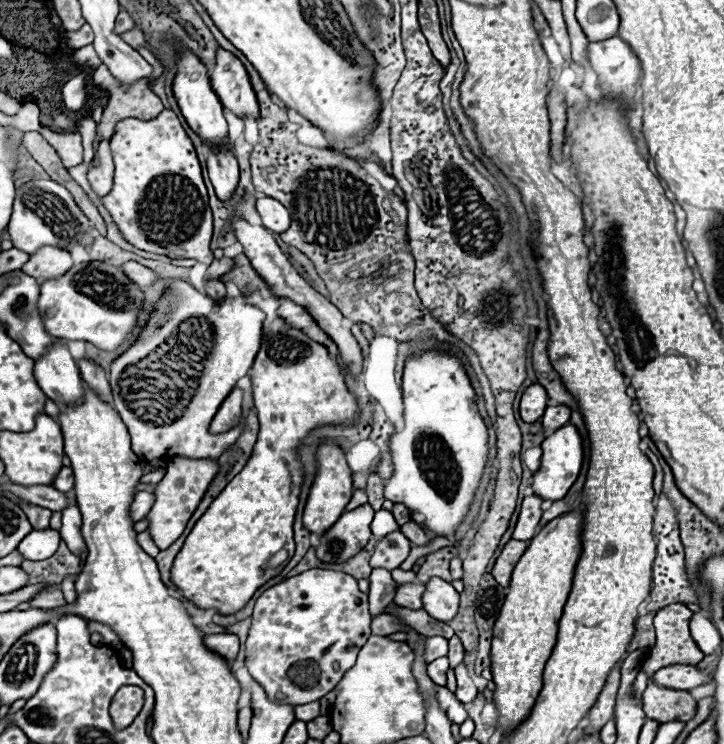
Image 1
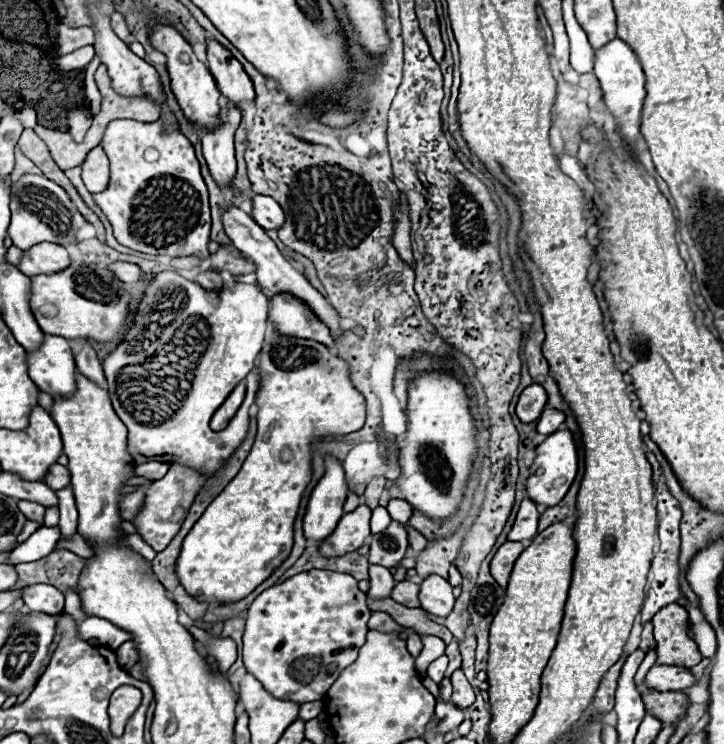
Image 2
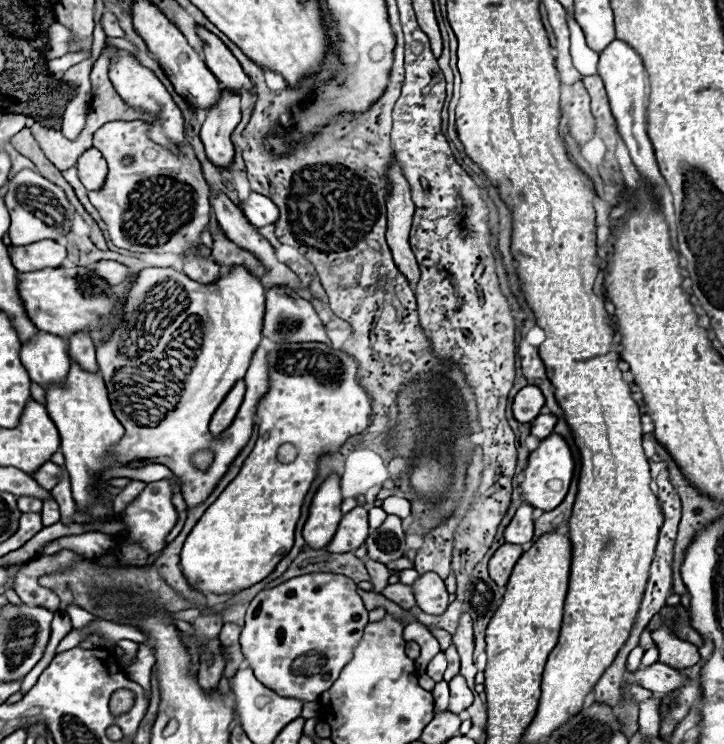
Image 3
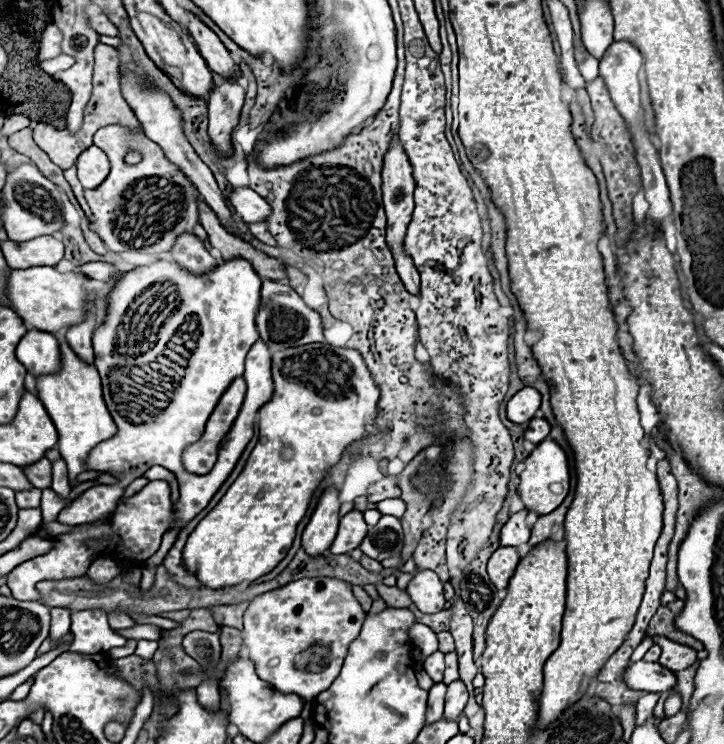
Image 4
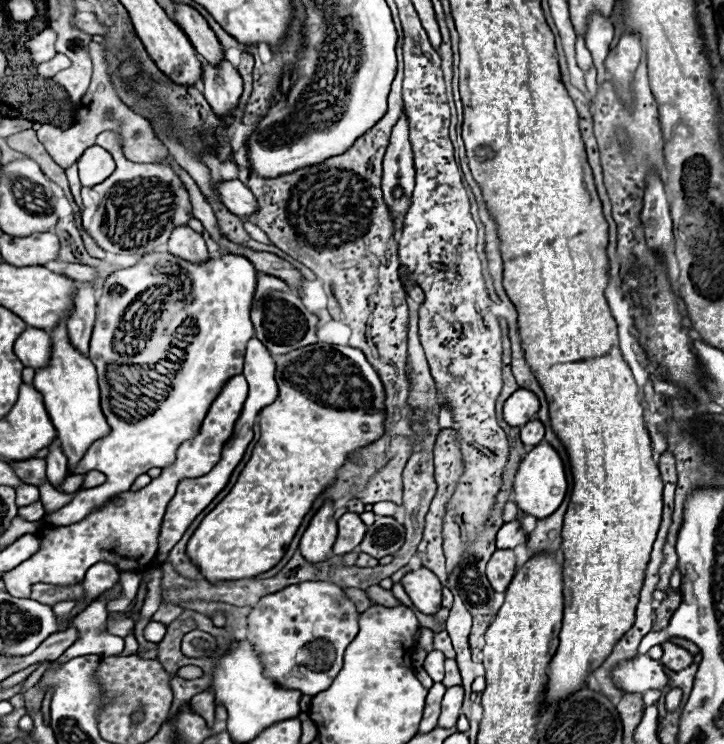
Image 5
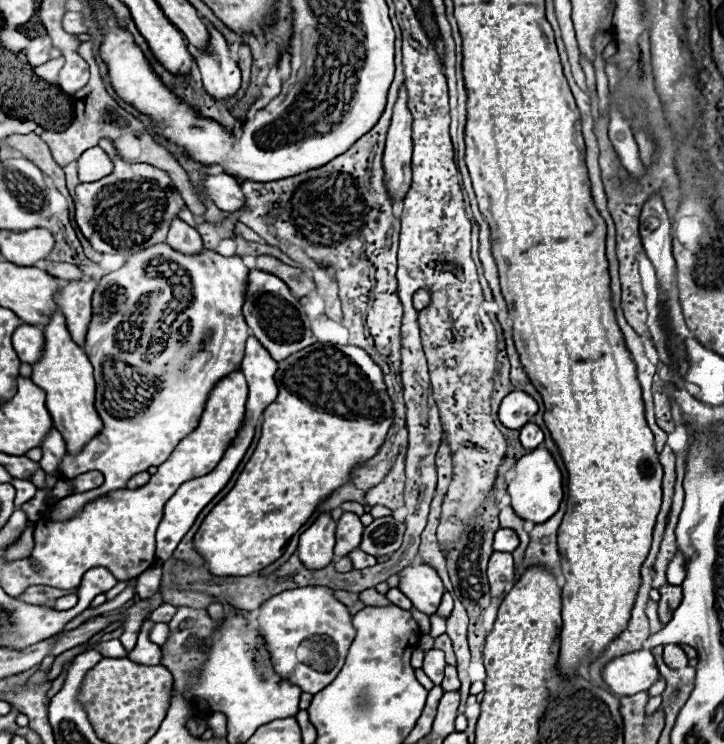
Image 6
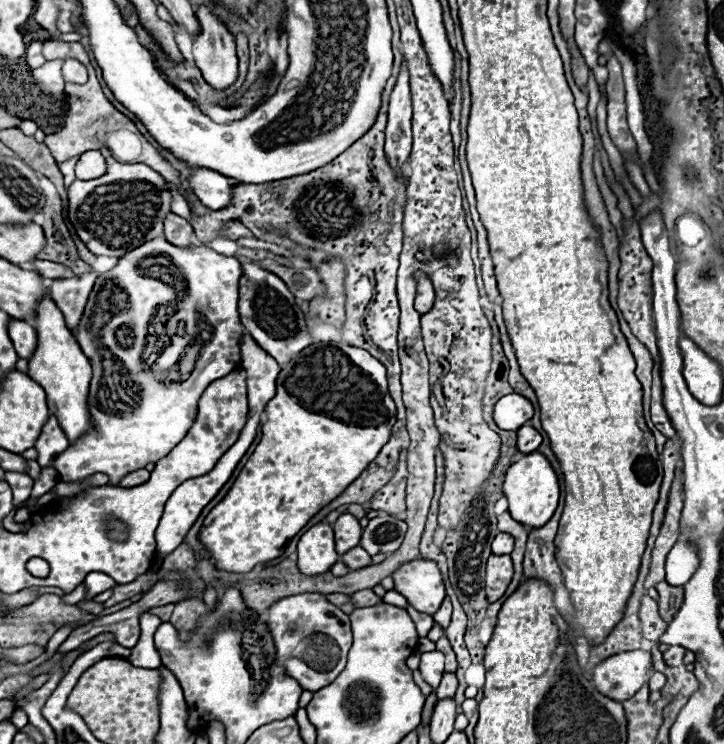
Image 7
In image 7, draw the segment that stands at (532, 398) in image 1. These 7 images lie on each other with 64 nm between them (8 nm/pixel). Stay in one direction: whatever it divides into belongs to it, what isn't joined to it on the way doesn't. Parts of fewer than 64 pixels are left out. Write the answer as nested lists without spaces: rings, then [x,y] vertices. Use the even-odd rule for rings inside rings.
[[[508,394],[508,396],[500,398],[494,406],[494,420],[496,420],[498,428],[502,428],[502,430],[516,432],[532,416],[534,416],[532,402],[520,394]]]

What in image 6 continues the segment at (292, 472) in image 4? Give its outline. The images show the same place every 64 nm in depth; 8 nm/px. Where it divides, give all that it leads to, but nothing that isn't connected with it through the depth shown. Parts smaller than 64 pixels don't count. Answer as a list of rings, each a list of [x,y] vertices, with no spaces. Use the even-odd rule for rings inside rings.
[[[316,342],[292,356],[288,356],[288,360],[278,362],[278,372],[276,372],[276,384],[278,384],[278,398],[264,410],[264,422],[262,422],[262,436],[258,440],[258,446],[252,454],[252,458],[246,462],[242,474],[238,476],[234,488],[210,510],[210,514],[204,518],[202,526],[198,528],[196,536],[194,536],[194,548],[204,556],[206,566],[212,574],[216,576],[250,576],[252,572],[258,572],[262,568],[266,568],[268,564],[272,564],[274,560],[278,560],[282,556],[282,548],[288,544],[290,536],[294,536],[306,522],[308,518],[316,512],[318,504],[322,504],[328,496],[332,496],[334,490],[338,490],[340,486],[344,486],[350,480],[350,474],[354,468],[362,466],[366,460],[370,460],[372,456],[376,456],[376,452],[380,450],[380,446],[386,440],[388,428],[394,422],[394,408],[392,408],[392,400],[386,394],[386,384],[384,384],[384,374],[382,368],[370,358],[368,352],[364,352],[358,346],[338,346],[338,344],[322,344]]]

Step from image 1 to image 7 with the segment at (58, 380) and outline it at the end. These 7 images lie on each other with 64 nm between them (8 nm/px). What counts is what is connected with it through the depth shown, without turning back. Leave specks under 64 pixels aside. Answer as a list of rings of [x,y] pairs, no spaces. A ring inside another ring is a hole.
[[[12,318],[8,322],[8,334],[10,334],[10,340],[12,340],[18,356],[20,358],[30,358],[34,348],[36,348],[36,342],[38,342],[36,330],[28,322]]]

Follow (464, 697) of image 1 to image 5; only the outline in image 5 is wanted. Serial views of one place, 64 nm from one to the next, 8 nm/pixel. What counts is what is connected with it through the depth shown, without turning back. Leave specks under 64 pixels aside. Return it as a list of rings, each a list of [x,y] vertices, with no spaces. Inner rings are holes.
[[[452,686],[446,690],[444,700],[442,700],[442,712],[438,718],[438,726],[440,728],[452,728],[456,726],[460,708],[462,708],[462,698],[464,698],[464,690],[462,686]]]

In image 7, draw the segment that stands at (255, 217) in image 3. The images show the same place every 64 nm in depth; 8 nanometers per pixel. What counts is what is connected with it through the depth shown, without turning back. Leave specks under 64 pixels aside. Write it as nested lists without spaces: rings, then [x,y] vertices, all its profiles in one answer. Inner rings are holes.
[[[192,168],[188,186],[196,194],[196,198],[212,210],[224,208],[232,200],[232,182],[208,168]]]

